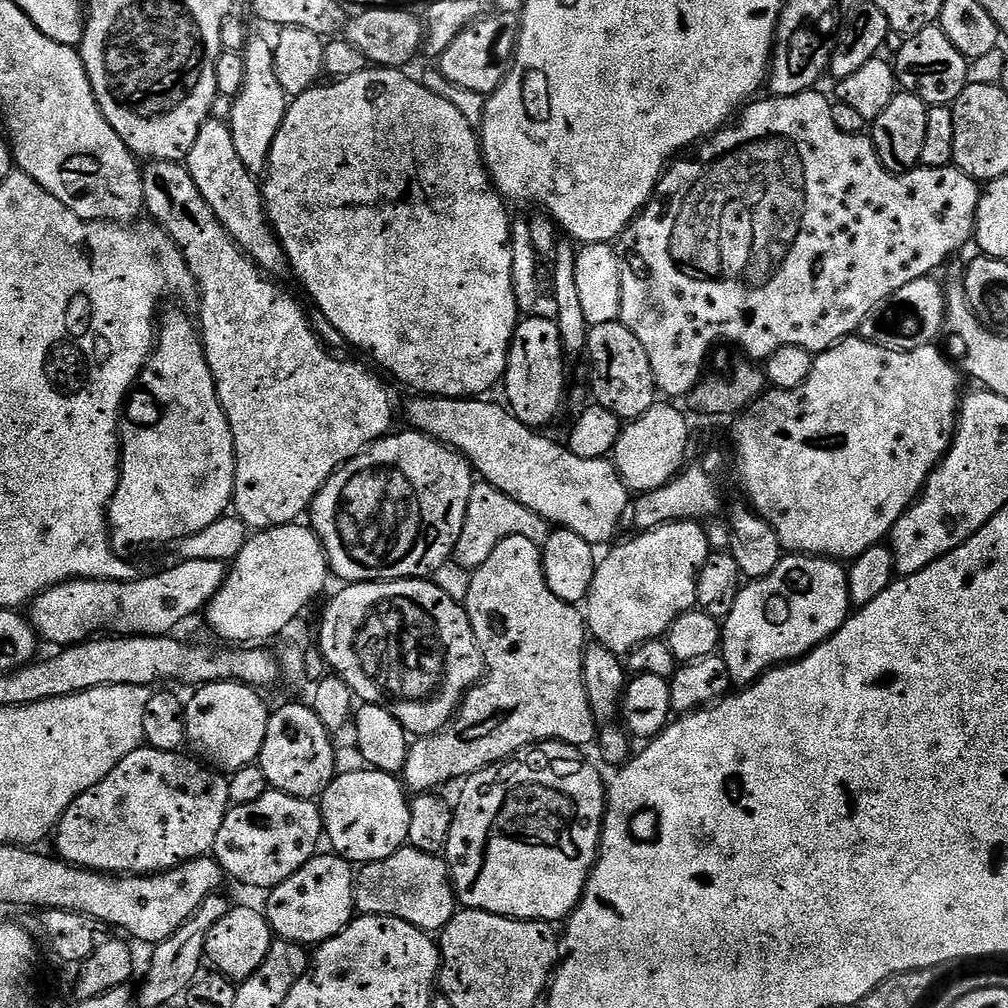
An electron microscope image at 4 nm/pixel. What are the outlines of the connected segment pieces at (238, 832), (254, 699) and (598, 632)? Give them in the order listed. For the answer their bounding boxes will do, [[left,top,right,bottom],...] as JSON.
[[214,790,324,888],[184,680,270,774],[586,520,710,654]]

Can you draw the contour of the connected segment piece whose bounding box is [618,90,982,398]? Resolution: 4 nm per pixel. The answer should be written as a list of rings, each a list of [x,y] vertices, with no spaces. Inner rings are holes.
[[[820,90],[767,99],[749,103],[727,126],[707,140],[699,141],[687,154],[673,159],[661,174],[648,205],[629,222],[618,241],[622,270],[619,321],[631,330],[638,342],[642,342],[654,370],[657,389],[668,395],[665,397],[687,397],[699,382],[710,353],[721,342],[735,346],[757,362],[773,356],[782,346],[798,346],[813,354],[833,348],[840,341],[859,333],[862,322],[866,322],[866,314],[870,314],[878,302],[886,302],[886,298],[902,290],[906,282],[932,276],[935,268],[942,267],[959,248],[970,244],[976,231],[976,211],[982,188],[973,176],[968,176],[962,169],[955,166],[917,166],[899,174],[888,172],[867,135],[851,136],[834,126],[832,104]]]

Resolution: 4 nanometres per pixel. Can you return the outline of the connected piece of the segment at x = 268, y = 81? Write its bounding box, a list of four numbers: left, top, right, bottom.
[226,35,290,174]

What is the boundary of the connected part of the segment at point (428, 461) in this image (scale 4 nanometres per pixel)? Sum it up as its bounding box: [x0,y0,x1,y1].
[310,430,474,584]

